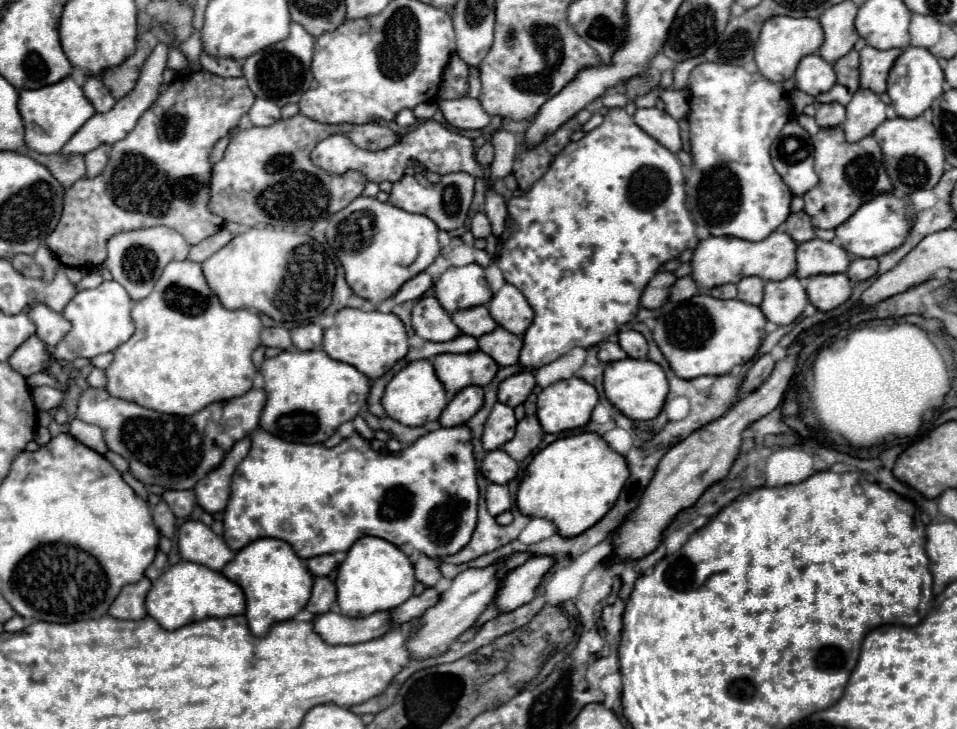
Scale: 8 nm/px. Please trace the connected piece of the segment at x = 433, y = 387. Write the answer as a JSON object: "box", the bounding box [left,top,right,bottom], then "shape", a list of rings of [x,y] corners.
{"box":[382,360,448,426],"shape":[[[414,360],[408,366],[404,366],[386,384],[386,390],[382,394],[382,406],[386,410],[386,416],[404,426],[426,426],[428,422],[438,420],[446,404],[448,402],[446,402],[444,386],[440,384],[430,360]]]}

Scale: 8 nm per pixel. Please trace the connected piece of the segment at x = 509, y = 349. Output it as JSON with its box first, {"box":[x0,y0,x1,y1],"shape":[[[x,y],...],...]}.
{"box":[478,326,522,366],"shape":[[[500,326],[492,330],[488,336],[480,336],[478,344],[482,352],[486,352],[498,362],[498,366],[516,364],[520,358],[520,350],[522,350],[522,338],[516,334],[510,334],[508,330]]]}

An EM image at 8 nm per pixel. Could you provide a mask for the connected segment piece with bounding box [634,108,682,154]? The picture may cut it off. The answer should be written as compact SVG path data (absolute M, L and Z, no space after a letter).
M638 108L634 114L634 122L650 134L654 140L658 140L664 148L668 148L672 154L678 154L682 148L680 142L680 130L678 122L658 108Z

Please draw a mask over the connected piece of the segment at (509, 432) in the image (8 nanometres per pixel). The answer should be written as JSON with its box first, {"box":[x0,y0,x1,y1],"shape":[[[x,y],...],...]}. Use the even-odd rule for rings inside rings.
{"box":[482,402,516,452],"shape":[[[496,402],[492,406],[492,412],[484,424],[484,434],[482,434],[482,446],[486,452],[500,448],[508,440],[512,440],[516,430],[516,418],[514,410],[506,404]]]}

